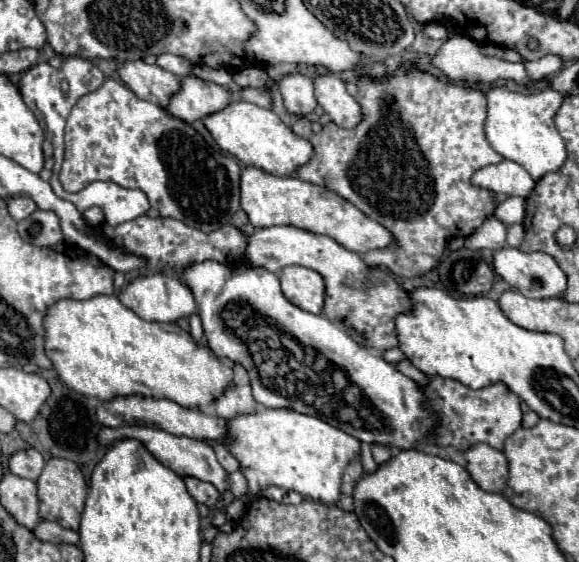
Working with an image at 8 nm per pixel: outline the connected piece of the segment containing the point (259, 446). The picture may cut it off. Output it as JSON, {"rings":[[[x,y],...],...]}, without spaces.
{"rings":[[[259,409],[227,421],[229,429],[233,429],[233,445],[229,445],[229,453],[241,465],[251,499],[259,499],[261,491],[275,485],[321,503],[339,501],[341,475],[347,463],[359,455],[359,441],[355,437],[317,417],[293,413],[293,409]]]}

